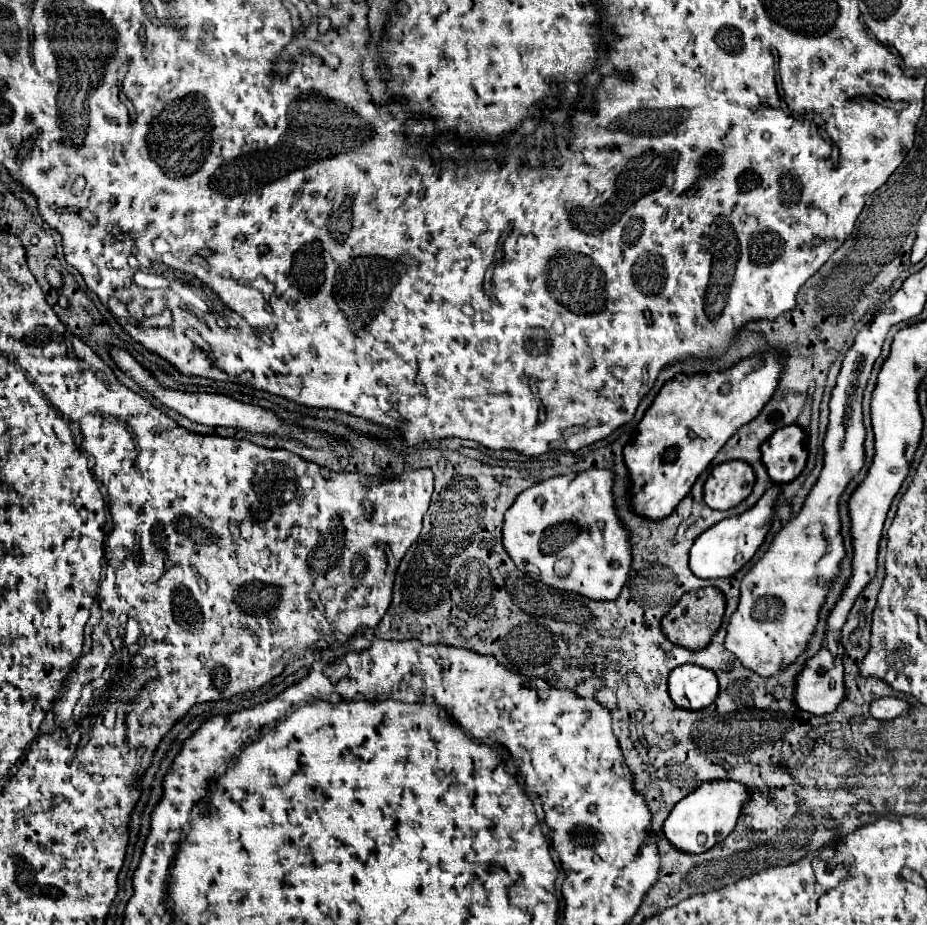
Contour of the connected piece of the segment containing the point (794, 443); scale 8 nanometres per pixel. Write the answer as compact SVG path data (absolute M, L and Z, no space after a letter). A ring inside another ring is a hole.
M800 425L782 427L762 443L762 461L774 483L794 481L806 465L806 431Z

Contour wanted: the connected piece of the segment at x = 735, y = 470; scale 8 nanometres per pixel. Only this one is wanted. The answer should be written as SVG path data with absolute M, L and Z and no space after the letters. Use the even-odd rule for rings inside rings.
M724 461L704 483L704 501L712 509L732 509L750 495L754 481L754 469L746 461Z

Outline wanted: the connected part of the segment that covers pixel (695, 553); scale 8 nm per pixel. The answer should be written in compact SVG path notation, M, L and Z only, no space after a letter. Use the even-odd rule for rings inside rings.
M772 485L760 497L758 505L750 507L742 515L722 519L720 523L706 529L690 549L690 569L694 571L694 575L700 579L720 579L720 577L732 577L736 571L740 571L754 557L758 547L764 543L764 537L774 521L774 507L778 495L780 495L780 485Z

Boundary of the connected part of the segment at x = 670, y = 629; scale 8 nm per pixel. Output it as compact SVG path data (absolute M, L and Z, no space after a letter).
M702 587L702 589L694 589L686 595L682 595L682 599L676 603L676 607L670 609L670 613L662 619L662 631L666 633L666 637L672 643L678 643L686 649L698 651L702 647L706 647L712 639L712 635L718 631L720 623L722 623L722 615L726 609L726 597L718 587Z

